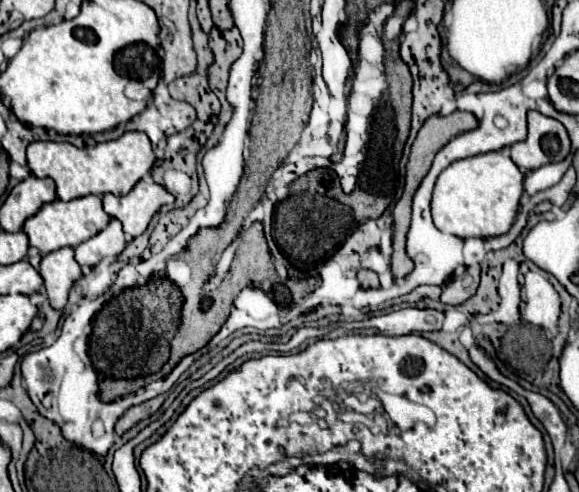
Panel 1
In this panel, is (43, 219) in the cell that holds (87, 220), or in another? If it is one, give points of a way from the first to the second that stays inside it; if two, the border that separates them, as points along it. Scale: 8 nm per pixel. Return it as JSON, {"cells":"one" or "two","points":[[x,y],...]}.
{"cells":"one","points":[[65,216]]}

